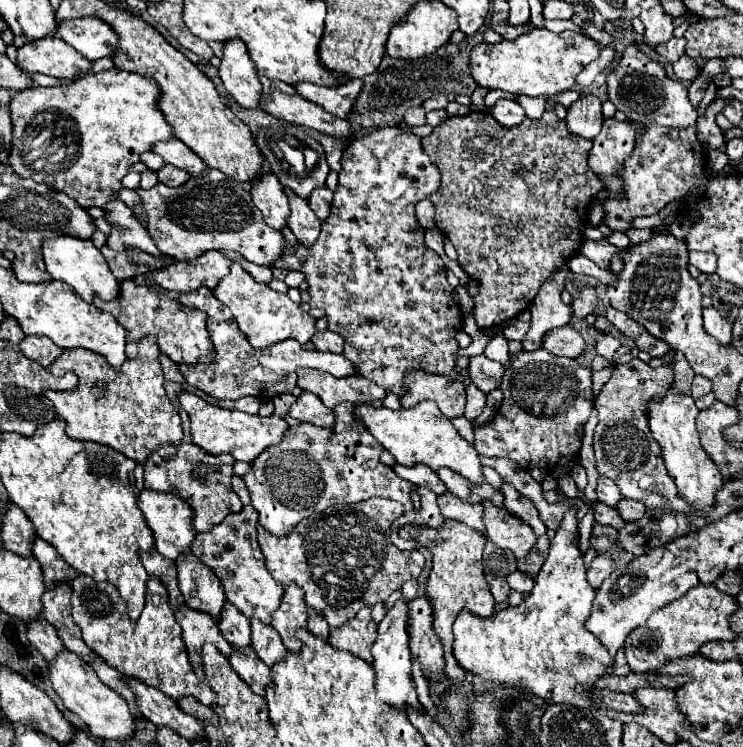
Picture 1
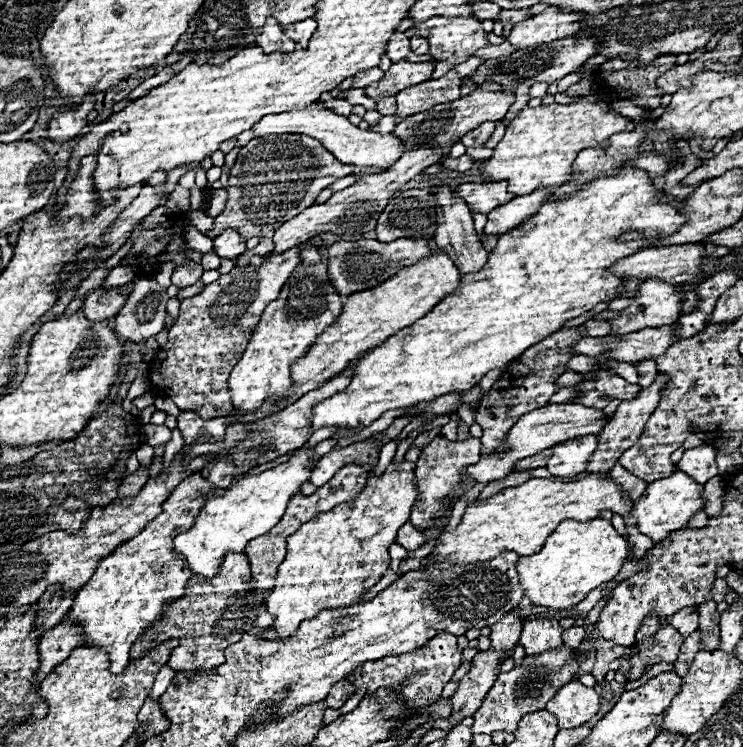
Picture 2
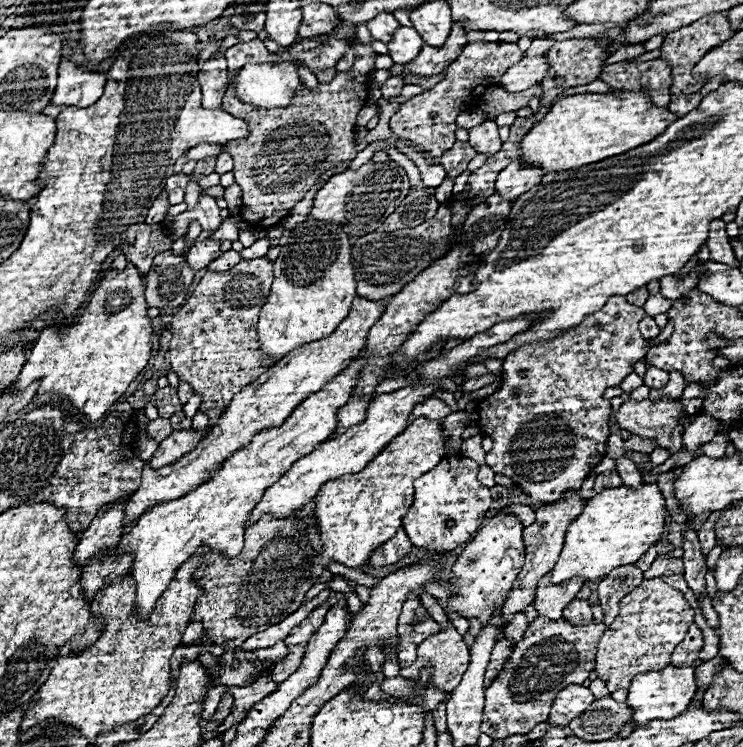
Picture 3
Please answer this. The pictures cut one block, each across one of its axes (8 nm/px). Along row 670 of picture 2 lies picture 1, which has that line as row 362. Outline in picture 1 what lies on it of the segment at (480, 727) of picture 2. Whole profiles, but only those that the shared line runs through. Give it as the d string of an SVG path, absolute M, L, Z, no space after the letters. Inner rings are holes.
M544 348L534 352L518 352L510 354L510 364L504 366L504 376L500 382L502 390L502 406L496 412L492 422L484 426L474 426L474 448L482 456L498 456L510 458L520 468L554 468L562 456L576 458L580 452L582 440L576 434L576 428L586 424L592 414L592 372L590 368L580 366L576 360L548 354Z

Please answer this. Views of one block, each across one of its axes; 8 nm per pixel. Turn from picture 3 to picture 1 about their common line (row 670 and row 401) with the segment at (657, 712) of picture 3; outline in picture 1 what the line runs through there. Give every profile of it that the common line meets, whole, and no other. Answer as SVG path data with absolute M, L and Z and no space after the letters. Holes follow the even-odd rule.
M670 386L660 400L650 400L648 426L654 440L662 448L664 466L678 486L678 494L682 494L682 498L698 512L708 514L714 508L714 494L724 486L724 478L712 458L702 450L696 430L696 414L698 408L694 404L694 398L690 394L678 394L674 386Z

